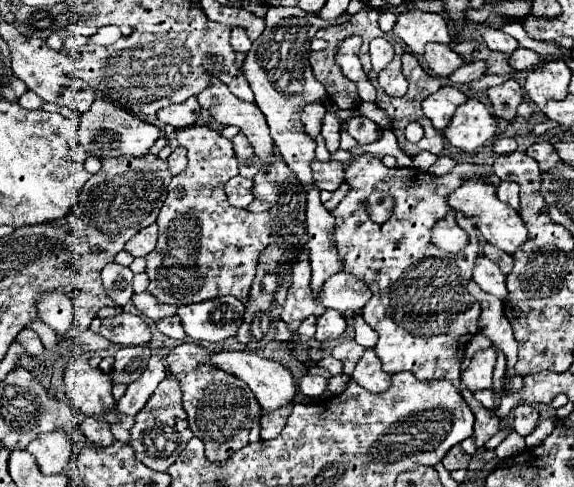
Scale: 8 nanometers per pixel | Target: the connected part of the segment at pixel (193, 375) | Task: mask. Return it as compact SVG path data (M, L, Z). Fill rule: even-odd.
M179 344L167 354L165 364L181 384L183 410L187 412L189 428L197 438L203 440L207 458L213 462L223 462L235 450L241 450L249 444L247 436L251 422L261 416L261 406L257 406L249 386L243 386L243 382L239 382L235 376L223 374L221 370L209 366L211 354L213 350L201 348L197 344Z

